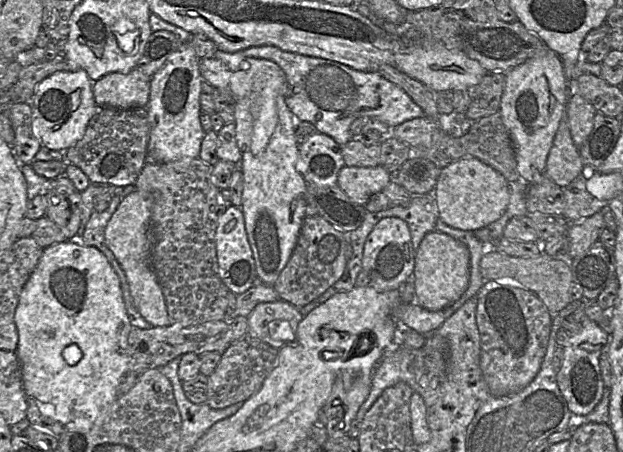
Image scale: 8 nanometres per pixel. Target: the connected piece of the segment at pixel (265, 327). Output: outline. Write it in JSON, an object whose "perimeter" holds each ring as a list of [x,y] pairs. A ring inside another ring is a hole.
{"perimeter":[[[281,299],[259,303],[247,317],[248,334],[280,349],[295,341],[303,317],[298,308]]]}

